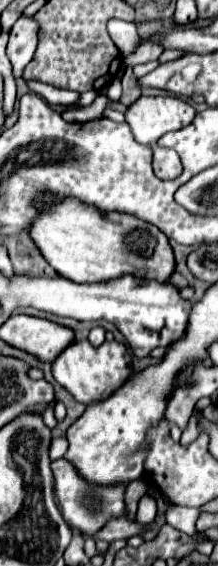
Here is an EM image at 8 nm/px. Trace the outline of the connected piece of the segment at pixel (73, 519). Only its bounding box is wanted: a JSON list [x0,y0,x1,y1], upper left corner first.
[53,459,129,537]

